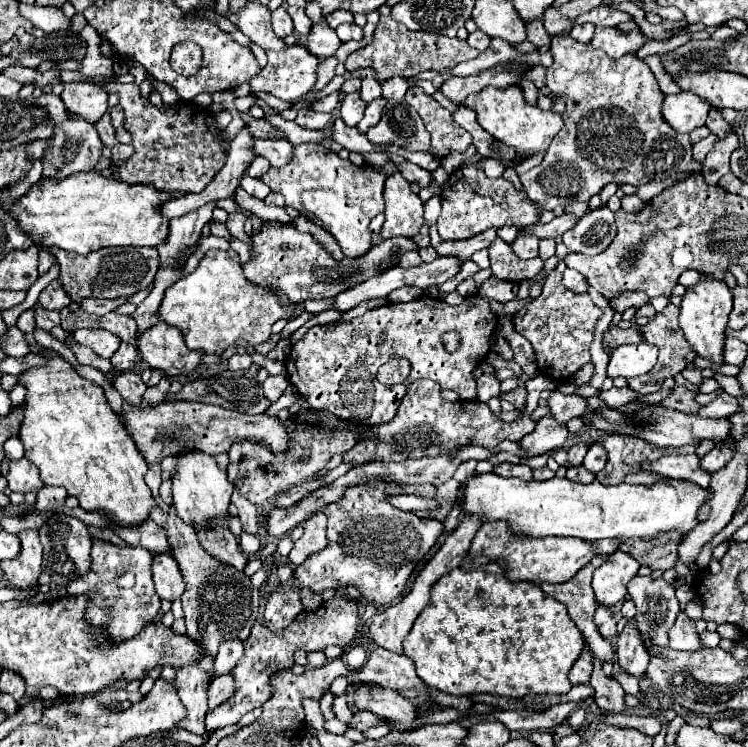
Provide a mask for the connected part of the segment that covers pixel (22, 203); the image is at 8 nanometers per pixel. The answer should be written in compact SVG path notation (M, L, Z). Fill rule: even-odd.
M88 171L88 173L74 173L64 179L40 179L36 185L30 187L30 191L20 197L12 207L8 209L10 217L18 219L18 227L34 241L36 247L40 249L50 249L58 247L64 251L72 251L78 255L86 255L92 251L98 251L102 247L158 247L160 243L166 241L168 235L168 221L162 219L158 213L158 207L166 201L172 199L168 193L158 191L154 187L146 185L126 185L116 179L106 179L100 173Z

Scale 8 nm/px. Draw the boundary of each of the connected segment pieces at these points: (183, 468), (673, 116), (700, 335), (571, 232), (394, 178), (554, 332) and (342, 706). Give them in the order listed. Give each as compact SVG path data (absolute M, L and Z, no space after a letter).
M204 453L180 455L176 465L176 475L172 479L172 499L174 509L180 519L192 527L212 529L216 527L216 517L228 515L228 505L232 497L232 483L226 479L226 471L220 471L214 457Z
M680 91L678 95L666 95L662 115L676 131L690 133L692 129L704 125L710 109L712 107L706 99L694 95L692 91Z
M706 279L694 287L688 287L686 295L682 297L680 305L680 327L684 331L686 341L696 351L698 357L714 363L724 365L724 337L728 327L728 315L732 311L732 293L724 281Z
M602 205L582 215L578 223L562 235L562 241L570 253L596 255L608 247L614 235L616 235L614 213L610 207Z
M398 173L390 175L384 185L386 221L382 225L382 239L410 235L414 237L424 223L424 205L420 197L410 189L410 183Z
M552 271L542 287L540 297L530 301L514 315L514 329L532 343L540 373L552 379L568 379L590 361L588 349L594 339L594 329L600 315L602 311L590 301L586 293L576 295L568 291L562 285L562 275Z
M336 697L334 699L334 713L342 723L348 723L352 719L352 711L348 709L348 701L346 697Z

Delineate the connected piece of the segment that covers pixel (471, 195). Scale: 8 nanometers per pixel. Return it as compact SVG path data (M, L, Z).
M466 165L460 167L456 173L442 187L442 213L438 219L438 233L442 239L468 239L476 233L486 231L488 227L502 227L502 225L516 225L526 227L538 221L540 207L534 207L520 191L512 187L510 181L498 177L488 179L482 169Z

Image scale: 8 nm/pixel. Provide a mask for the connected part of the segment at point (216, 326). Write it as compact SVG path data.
M210 249L196 271L166 289L158 309L158 319L170 327L176 327L188 349L222 353L236 341L246 341L248 345L266 341L272 333L272 325L282 317L290 319L292 313L294 305L284 309L270 287L250 283L244 277L236 251Z

